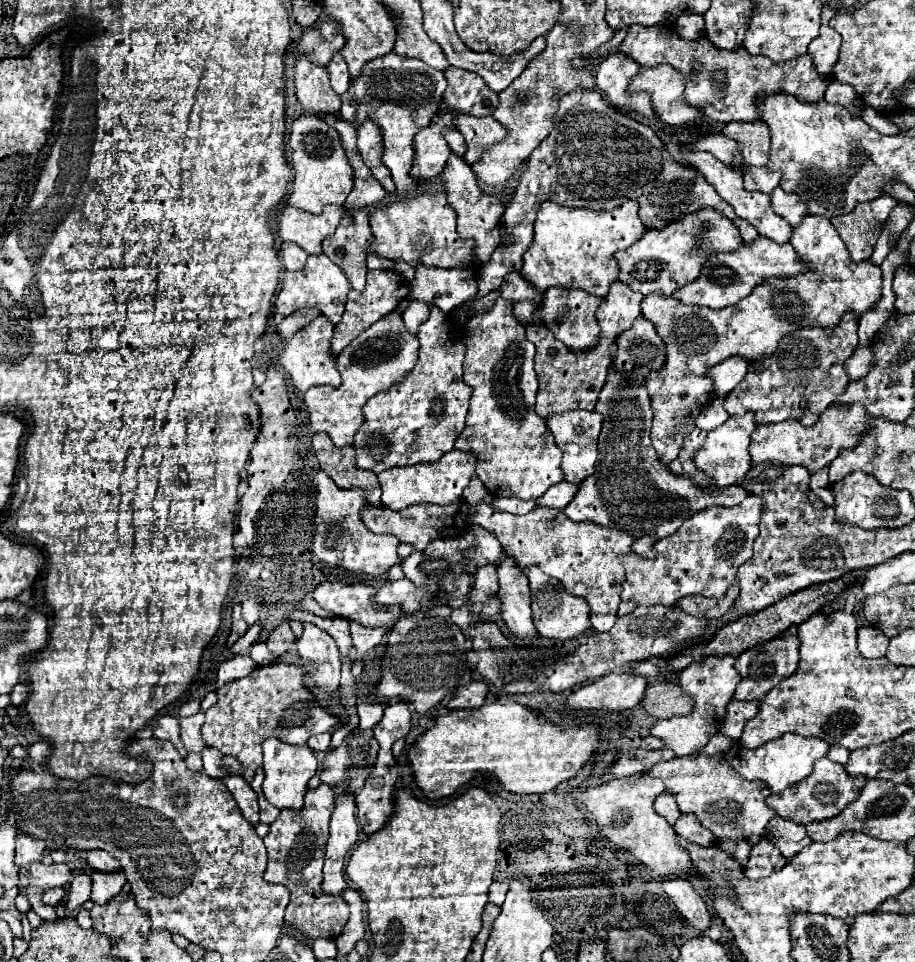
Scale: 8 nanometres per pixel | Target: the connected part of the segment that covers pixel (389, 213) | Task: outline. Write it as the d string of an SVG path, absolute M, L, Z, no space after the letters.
M442 191L422 193L378 207L370 215L370 227L374 233L370 251L392 261L408 261L412 267L418 263L432 267L458 267L476 261L472 257L472 241L460 239L456 233L456 211L448 205Z

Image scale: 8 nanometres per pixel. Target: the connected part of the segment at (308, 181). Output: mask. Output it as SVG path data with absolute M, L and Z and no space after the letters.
M300 115L290 131L290 149L292 149L292 167L294 181L288 205L320 215L326 205L344 205L348 193L354 187L354 169L346 157L346 151L340 143L340 135L334 127L326 125L322 117Z

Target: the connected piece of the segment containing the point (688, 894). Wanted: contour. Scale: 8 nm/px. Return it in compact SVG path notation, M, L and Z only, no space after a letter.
M664 877L662 879L664 893L674 901L674 905L680 909L682 917L696 929L706 931L710 925L710 911L698 891L692 887L692 883L686 877Z

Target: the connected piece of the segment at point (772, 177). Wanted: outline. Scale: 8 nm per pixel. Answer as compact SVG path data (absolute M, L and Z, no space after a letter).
M746 167L744 171L744 189L772 193L780 185L780 173L770 171L768 167Z

